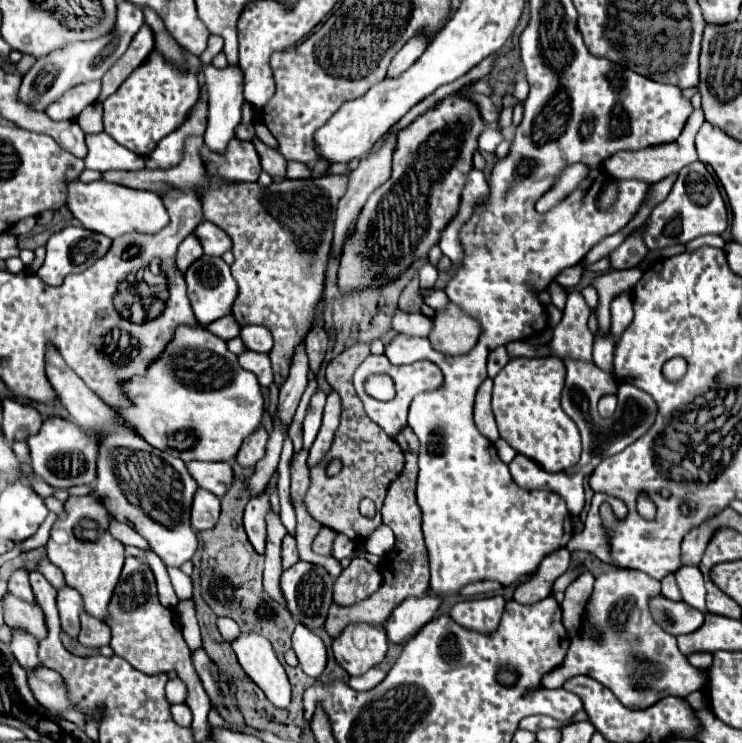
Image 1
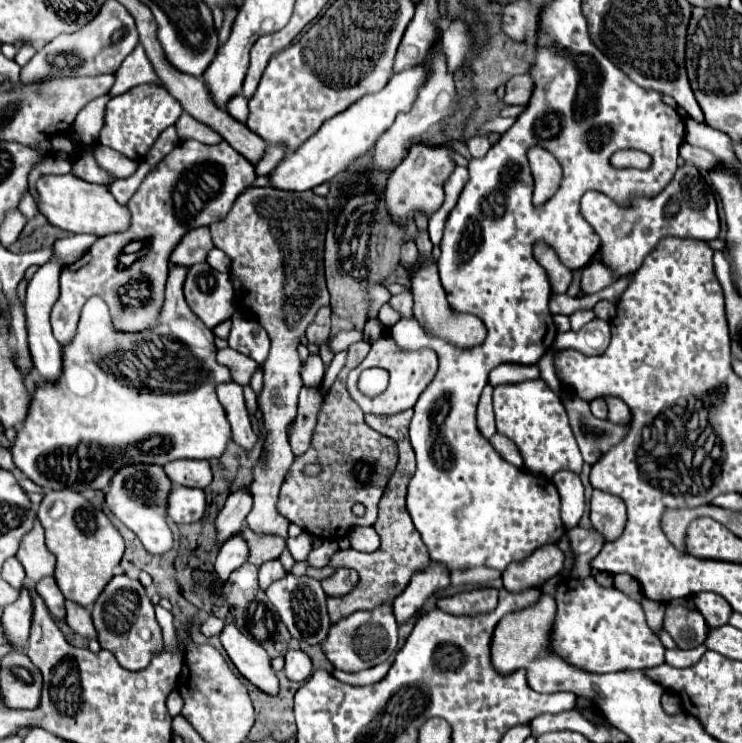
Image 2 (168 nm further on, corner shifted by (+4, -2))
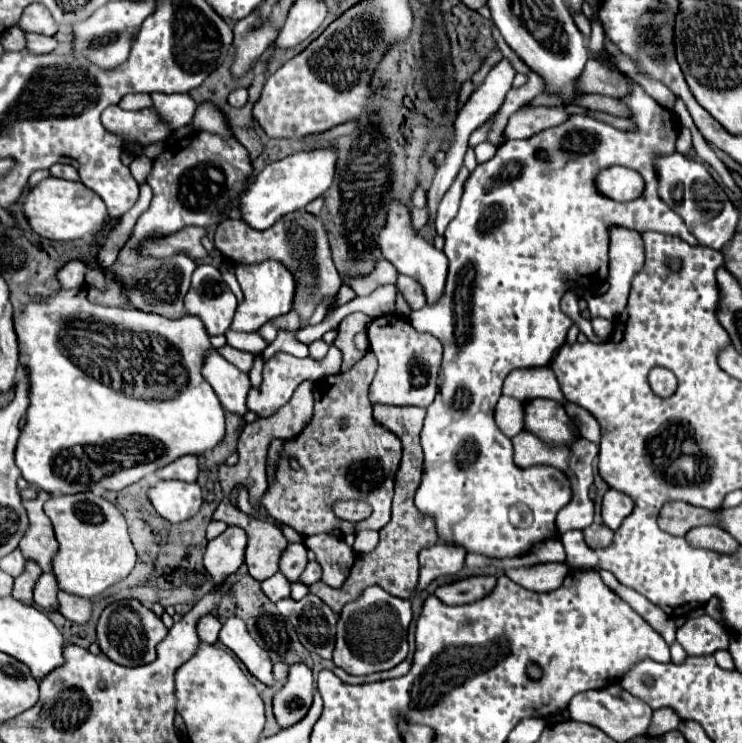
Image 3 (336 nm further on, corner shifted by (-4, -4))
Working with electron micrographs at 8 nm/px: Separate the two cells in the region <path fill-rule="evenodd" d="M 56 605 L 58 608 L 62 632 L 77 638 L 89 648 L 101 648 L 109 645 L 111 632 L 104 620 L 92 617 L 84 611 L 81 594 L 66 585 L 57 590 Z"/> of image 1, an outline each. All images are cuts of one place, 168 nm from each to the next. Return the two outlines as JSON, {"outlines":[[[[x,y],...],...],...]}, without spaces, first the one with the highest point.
{"outlines":[[[[66,584],[57,590],[56,605],[62,632],[76,638],[80,630],[80,614],[84,610],[81,594]]],[[[82,610],[80,614],[80,630],[76,638],[85,647],[101,648],[103,645],[109,645],[111,632],[104,620],[92,617],[90,613]]]]}

